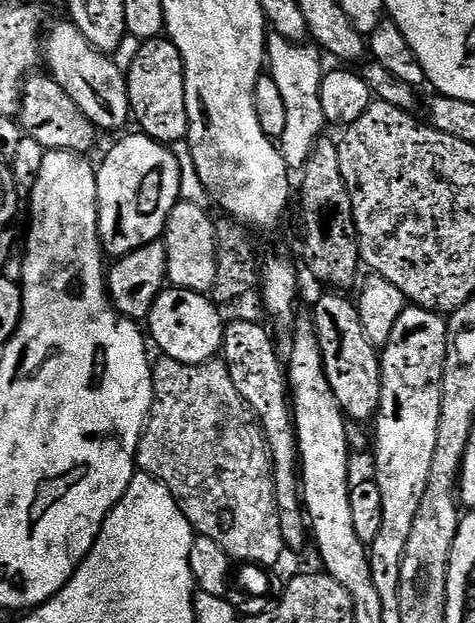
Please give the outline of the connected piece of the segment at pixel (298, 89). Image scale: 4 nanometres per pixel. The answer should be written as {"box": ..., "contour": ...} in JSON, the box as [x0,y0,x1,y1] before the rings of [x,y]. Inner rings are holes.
{"box":[267,31,326,167],"contour":[[[274,31],[267,36],[267,62],[268,71],[273,81],[280,89],[282,101],[284,101],[284,109],[286,109],[286,127],[280,138],[280,150],[287,162],[292,167],[295,166],[296,157],[298,155],[298,133],[302,128],[314,136],[319,138],[326,127],[326,120],[323,115],[320,103],[320,89],[324,76],[324,68],[322,69],[322,51],[320,47],[307,43],[308,45],[296,45],[288,41],[285,34]]]}

